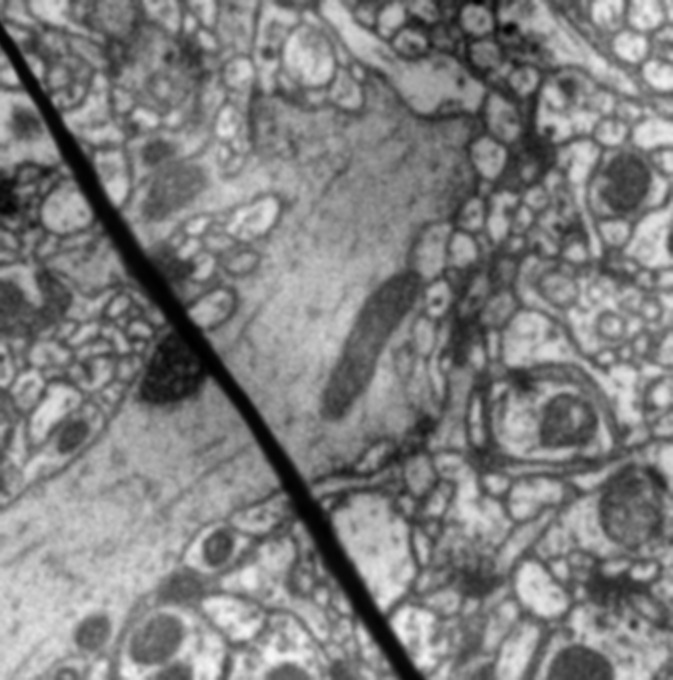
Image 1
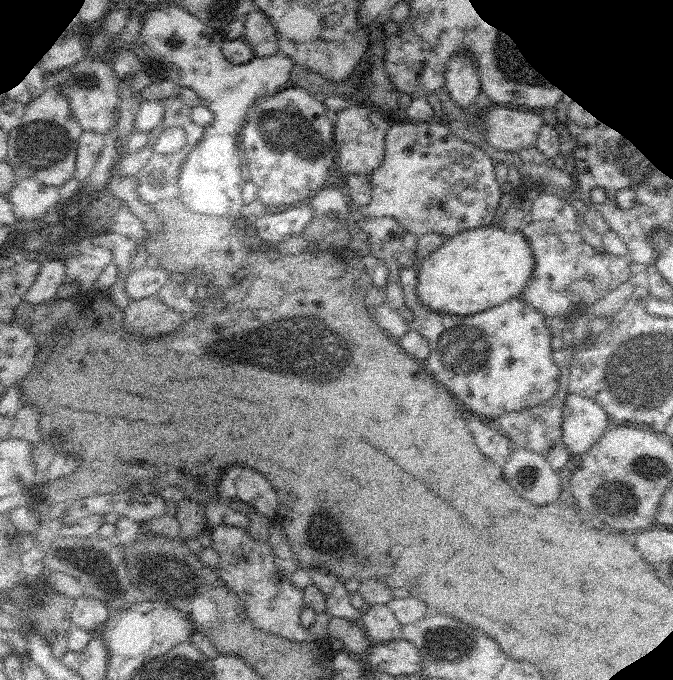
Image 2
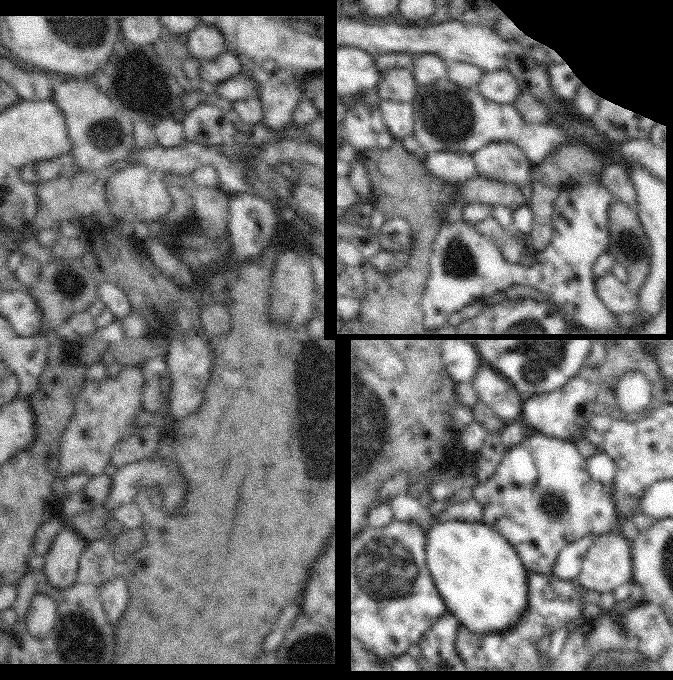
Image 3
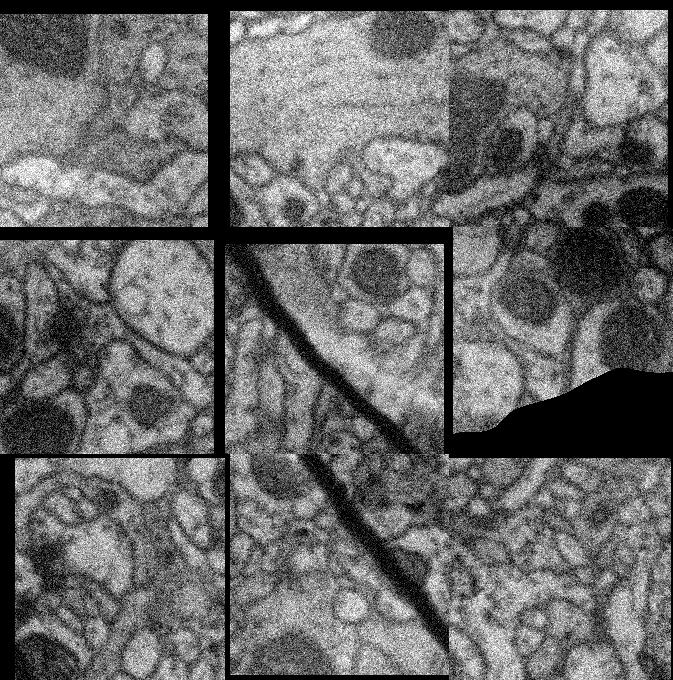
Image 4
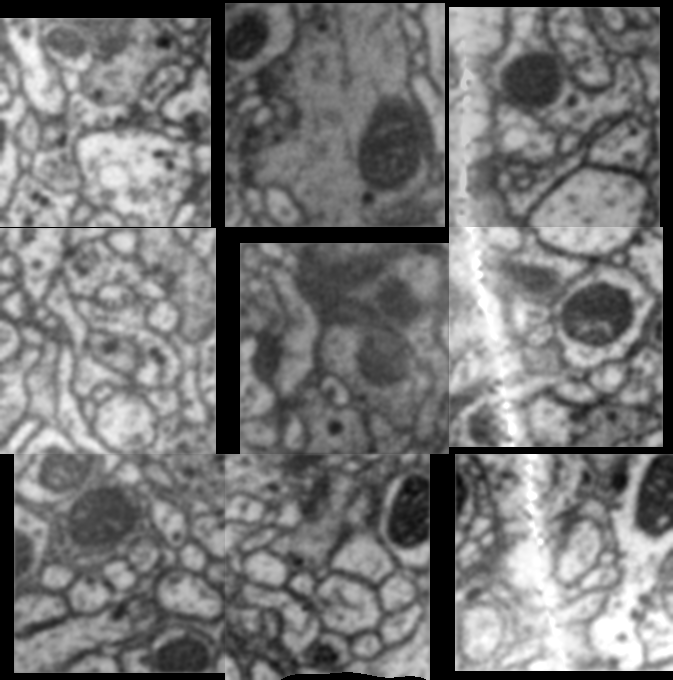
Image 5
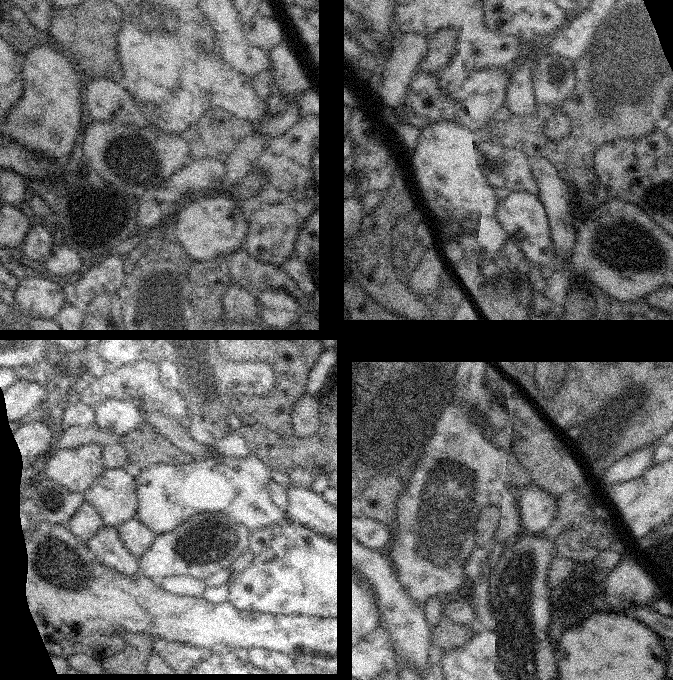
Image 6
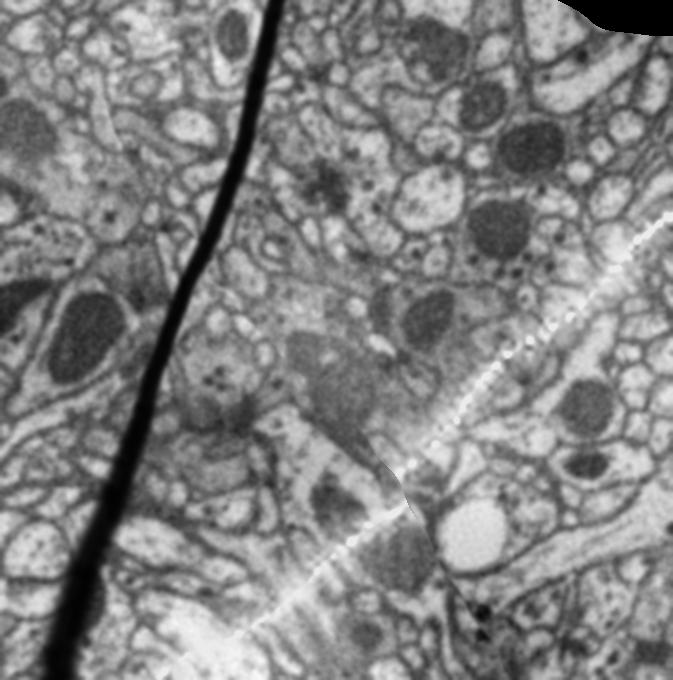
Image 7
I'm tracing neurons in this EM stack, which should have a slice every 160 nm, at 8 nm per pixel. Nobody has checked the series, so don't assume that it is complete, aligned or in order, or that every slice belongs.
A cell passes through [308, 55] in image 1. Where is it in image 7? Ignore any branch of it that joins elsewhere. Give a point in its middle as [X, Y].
[433, 197]

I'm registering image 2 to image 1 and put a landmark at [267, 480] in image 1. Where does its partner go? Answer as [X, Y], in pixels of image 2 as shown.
[444, 437]

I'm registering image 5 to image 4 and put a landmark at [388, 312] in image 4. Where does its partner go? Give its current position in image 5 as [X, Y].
[296, 616]

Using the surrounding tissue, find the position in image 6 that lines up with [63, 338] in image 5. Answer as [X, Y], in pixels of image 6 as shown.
[263, 131]

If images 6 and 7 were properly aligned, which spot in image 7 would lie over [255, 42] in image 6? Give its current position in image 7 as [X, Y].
[340, 28]

